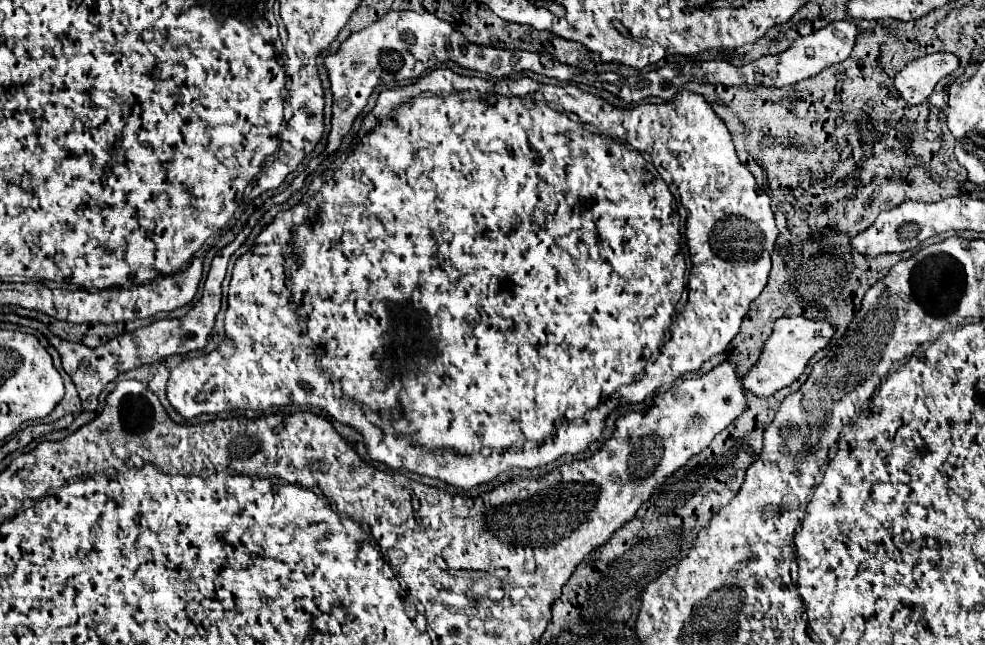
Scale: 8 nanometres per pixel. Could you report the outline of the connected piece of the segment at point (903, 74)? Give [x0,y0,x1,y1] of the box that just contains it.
[895,53,959,105]

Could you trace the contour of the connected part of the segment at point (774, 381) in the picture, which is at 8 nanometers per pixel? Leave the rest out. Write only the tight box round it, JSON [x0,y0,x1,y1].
[743,317,835,397]

